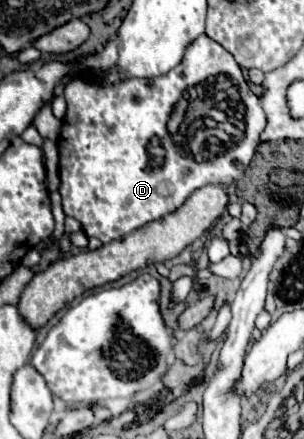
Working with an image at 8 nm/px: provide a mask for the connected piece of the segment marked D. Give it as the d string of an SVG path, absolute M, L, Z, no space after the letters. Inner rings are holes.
M207 35L195 39L187 47L183 63L163 77L131 77L115 85L105 85L83 75L71 79L65 87L65 99L67 113L57 139L63 211L83 225L87 237L97 237L103 243L121 239L145 223L173 213L199 187L227 187L235 183L253 159L265 129L265 113L241 69L233 63L233 57ZM219 89L225 89L225 95L221 95Z

